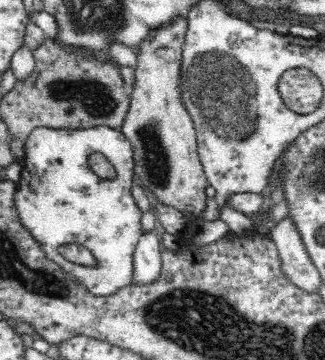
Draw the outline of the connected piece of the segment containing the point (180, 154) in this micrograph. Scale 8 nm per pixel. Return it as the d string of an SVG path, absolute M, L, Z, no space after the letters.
M178 17L172 23L162 25L160 29L154 29L140 47L135 49L138 56L136 67L136 83L131 93L131 101L120 130L134 147L134 156L137 163L135 168L135 181L144 189L154 192L160 203L174 207L190 221L202 219L207 211L210 199L206 196L206 188L209 184L202 168L202 163L197 153L196 132L188 112L185 111L180 101L179 71L182 61L182 50L185 42L187 20Z

